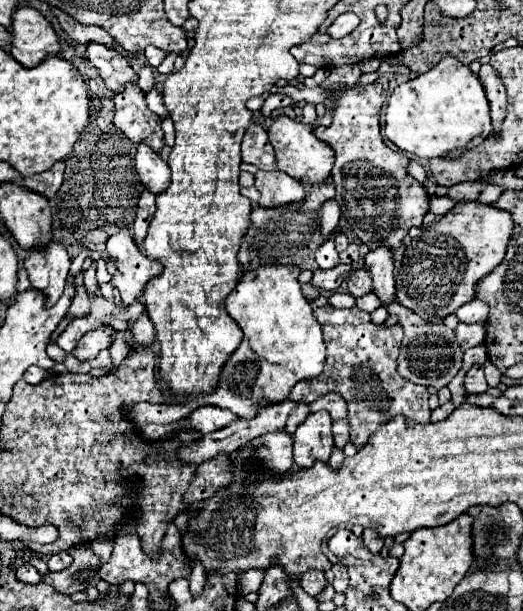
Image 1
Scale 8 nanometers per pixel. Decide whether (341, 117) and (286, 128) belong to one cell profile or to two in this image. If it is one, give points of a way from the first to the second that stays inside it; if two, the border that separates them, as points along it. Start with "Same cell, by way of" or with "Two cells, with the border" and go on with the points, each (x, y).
Two cells, with the border (335, 159), (333, 149), (329, 148), (329, 145), (325, 144), (324, 141), (320, 141), (313, 132), (316, 127), (332, 125), (331, 107)

